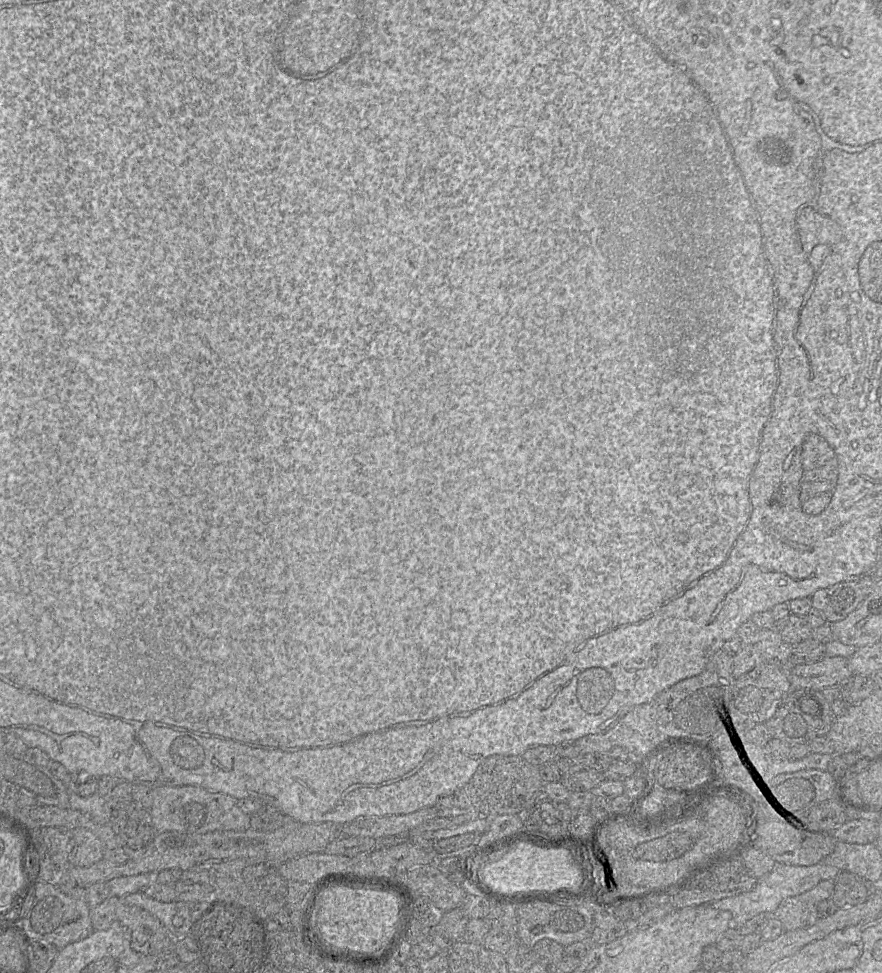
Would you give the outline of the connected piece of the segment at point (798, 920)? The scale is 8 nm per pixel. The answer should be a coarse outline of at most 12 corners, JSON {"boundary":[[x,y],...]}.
{"boundary":[[834,881],[785,899],[771,916],[784,931],[809,927]]}

